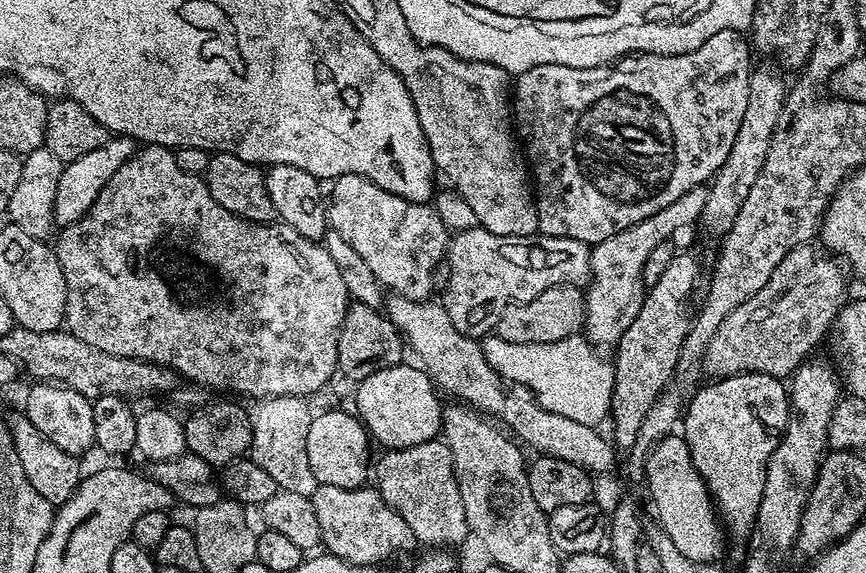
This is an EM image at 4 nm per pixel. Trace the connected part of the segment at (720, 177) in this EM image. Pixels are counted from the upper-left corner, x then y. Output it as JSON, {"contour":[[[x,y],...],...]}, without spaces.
{"contour":[[[760,67],[753,71],[746,98],[746,114],[742,114],[742,126],[738,126],[738,138],[734,138],[734,146],[730,146],[726,162],[722,162],[722,166],[710,181],[706,206],[702,210],[698,224],[706,231],[713,232],[716,238],[723,237],[724,233],[729,232],[734,226],[734,218],[738,218],[738,210],[742,202],[746,202],[750,186],[754,186],[758,179],[758,170],[762,170],[762,162],[766,162],[766,154],[781,127],[780,115],[784,112],[784,99],[788,96],[788,88],[779,76],[781,73],[776,72]]]}

